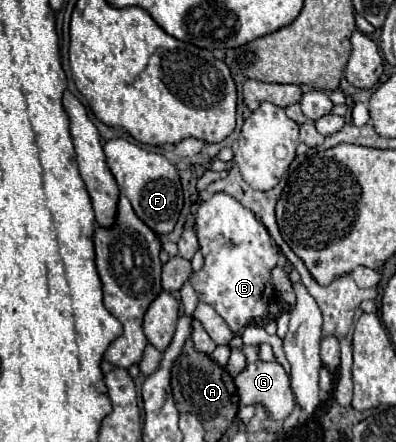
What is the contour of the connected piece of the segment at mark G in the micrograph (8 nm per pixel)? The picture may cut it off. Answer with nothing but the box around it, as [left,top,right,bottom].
[234,345,296,419]

